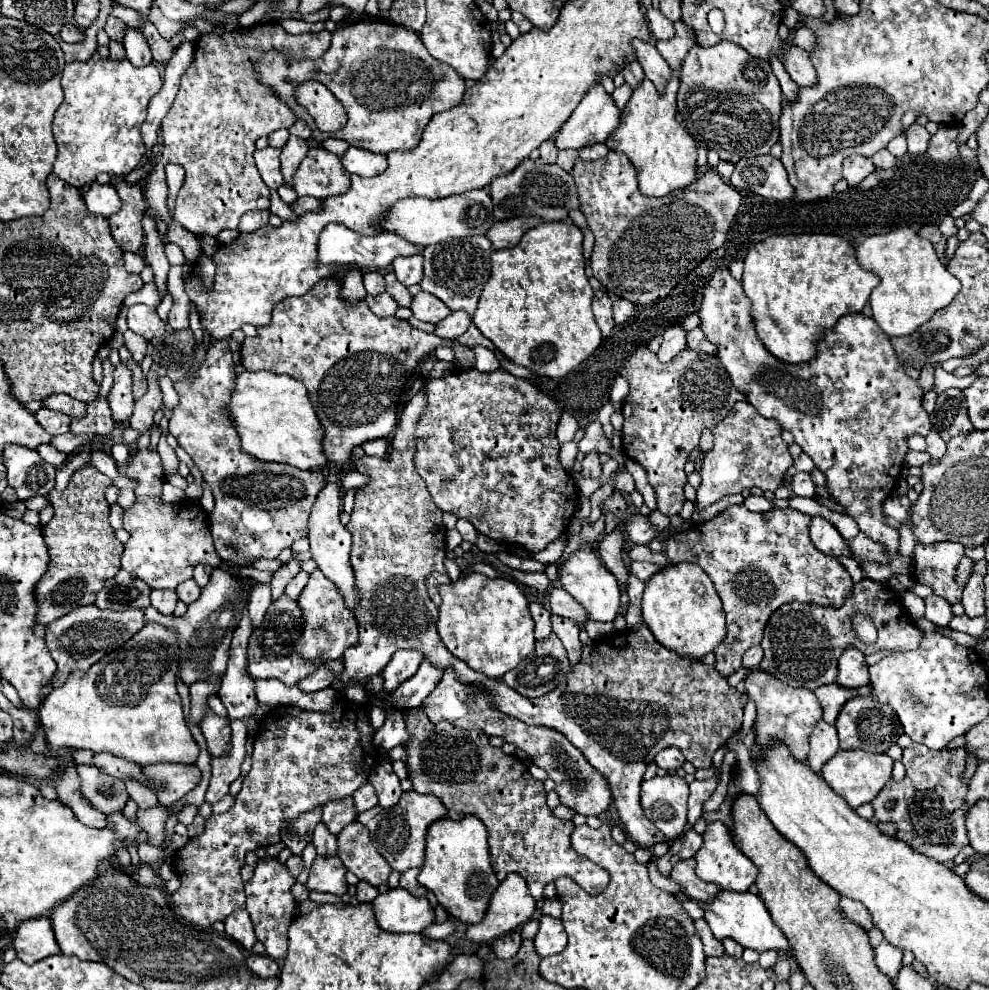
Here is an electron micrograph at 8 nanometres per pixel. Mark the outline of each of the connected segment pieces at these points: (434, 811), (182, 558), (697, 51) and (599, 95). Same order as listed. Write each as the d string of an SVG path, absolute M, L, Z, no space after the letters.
M407 791L399 799L399 803L391 809L383 807L373 807L369 811L363 811L357 815L357 821L363 823L369 833L375 849L385 857L385 861L391 865L391 869L403 873L411 867L421 867L423 865L423 855L425 855L425 833L427 827L435 821L445 817L445 807L443 803L433 797L433 795L421 795L417 791Z
M135 451L125 475L139 481L139 487L135 489L137 501L131 509L125 511L123 519L123 527L131 533L131 539L125 543L125 551L121 555L121 567L125 571L145 581L153 589L175 589L179 583L193 575L193 567L197 563L219 567L221 559L213 547L205 511L199 505L189 505L187 501L177 505L161 503L161 485L165 475L157 451Z
M721 41L711 47L695 45L689 49L681 67L681 87L677 93L677 107L683 117L683 127L705 149L715 149L723 161L737 163L749 155L765 155L779 141L779 115L783 93L771 65L737 47L735 43Z
M601 83L593 85L579 101L573 115L563 123L557 135L559 149L581 149L603 143L619 127L621 109Z

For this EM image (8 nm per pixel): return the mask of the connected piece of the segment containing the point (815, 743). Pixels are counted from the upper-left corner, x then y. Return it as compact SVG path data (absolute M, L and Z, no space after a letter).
M823 719L815 725L813 733L811 733L811 749L807 755L807 763L809 767L819 773L823 763L829 761L835 753L839 751L839 739L837 739L837 731L833 725L825 723Z

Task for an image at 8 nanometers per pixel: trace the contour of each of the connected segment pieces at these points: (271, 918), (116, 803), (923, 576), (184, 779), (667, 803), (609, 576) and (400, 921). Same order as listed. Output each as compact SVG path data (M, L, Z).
M261 859L255 867L255 875L249 883L245 883L245 895L247 895L247 913L251 915L255 935L265 945L267 955L273 959L283 959L287 953L287 927L297 915L297 903L291 895L291 885L295 879L289 875L285 865L281 865L277 859Z
M79 765L77 773L79 773L79 779L81 779L81 793L101 813L121 811L125 807L129 795L125 791L123 781L101 773L93 765Z
M919 543L913 551L911 577L917 583L929 585L933 593L943 597L949 605L955 605L963 593L963 587L957 583L957 563L963 555L965 547L961 543Z
M151 763L143 765L141 771L149 783L149 789L165 807L171 807L201 781L201 771L197 765L191 767L177 763Z
M679 775L653 777L641 783L641 807L657 829L669 839L683 835L687 825L689 785Z
M583 547L575 553L571 553L571 557L563 563L561 571L559 571L559 581L563 585L563 589L575 599L579 601L589 613L589 619L593 621L613 621L619 613L619 583L615 579L615 575L603 565L599 563L599 557L593 553L593 549Z
M401 887L377 895L373 911L379 927L389 933L421 933L435 923L435 911L427 897L413 897Z

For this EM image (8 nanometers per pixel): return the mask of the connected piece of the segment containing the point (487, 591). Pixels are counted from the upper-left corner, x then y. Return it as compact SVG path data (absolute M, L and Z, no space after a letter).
M471 573L449 585L441 585L439 593L443 599L437 621L439 637L445 647L473 671L481 671L489 679L503 679L507 671L533 653L533 619L529 613L529 603L517 583Z

